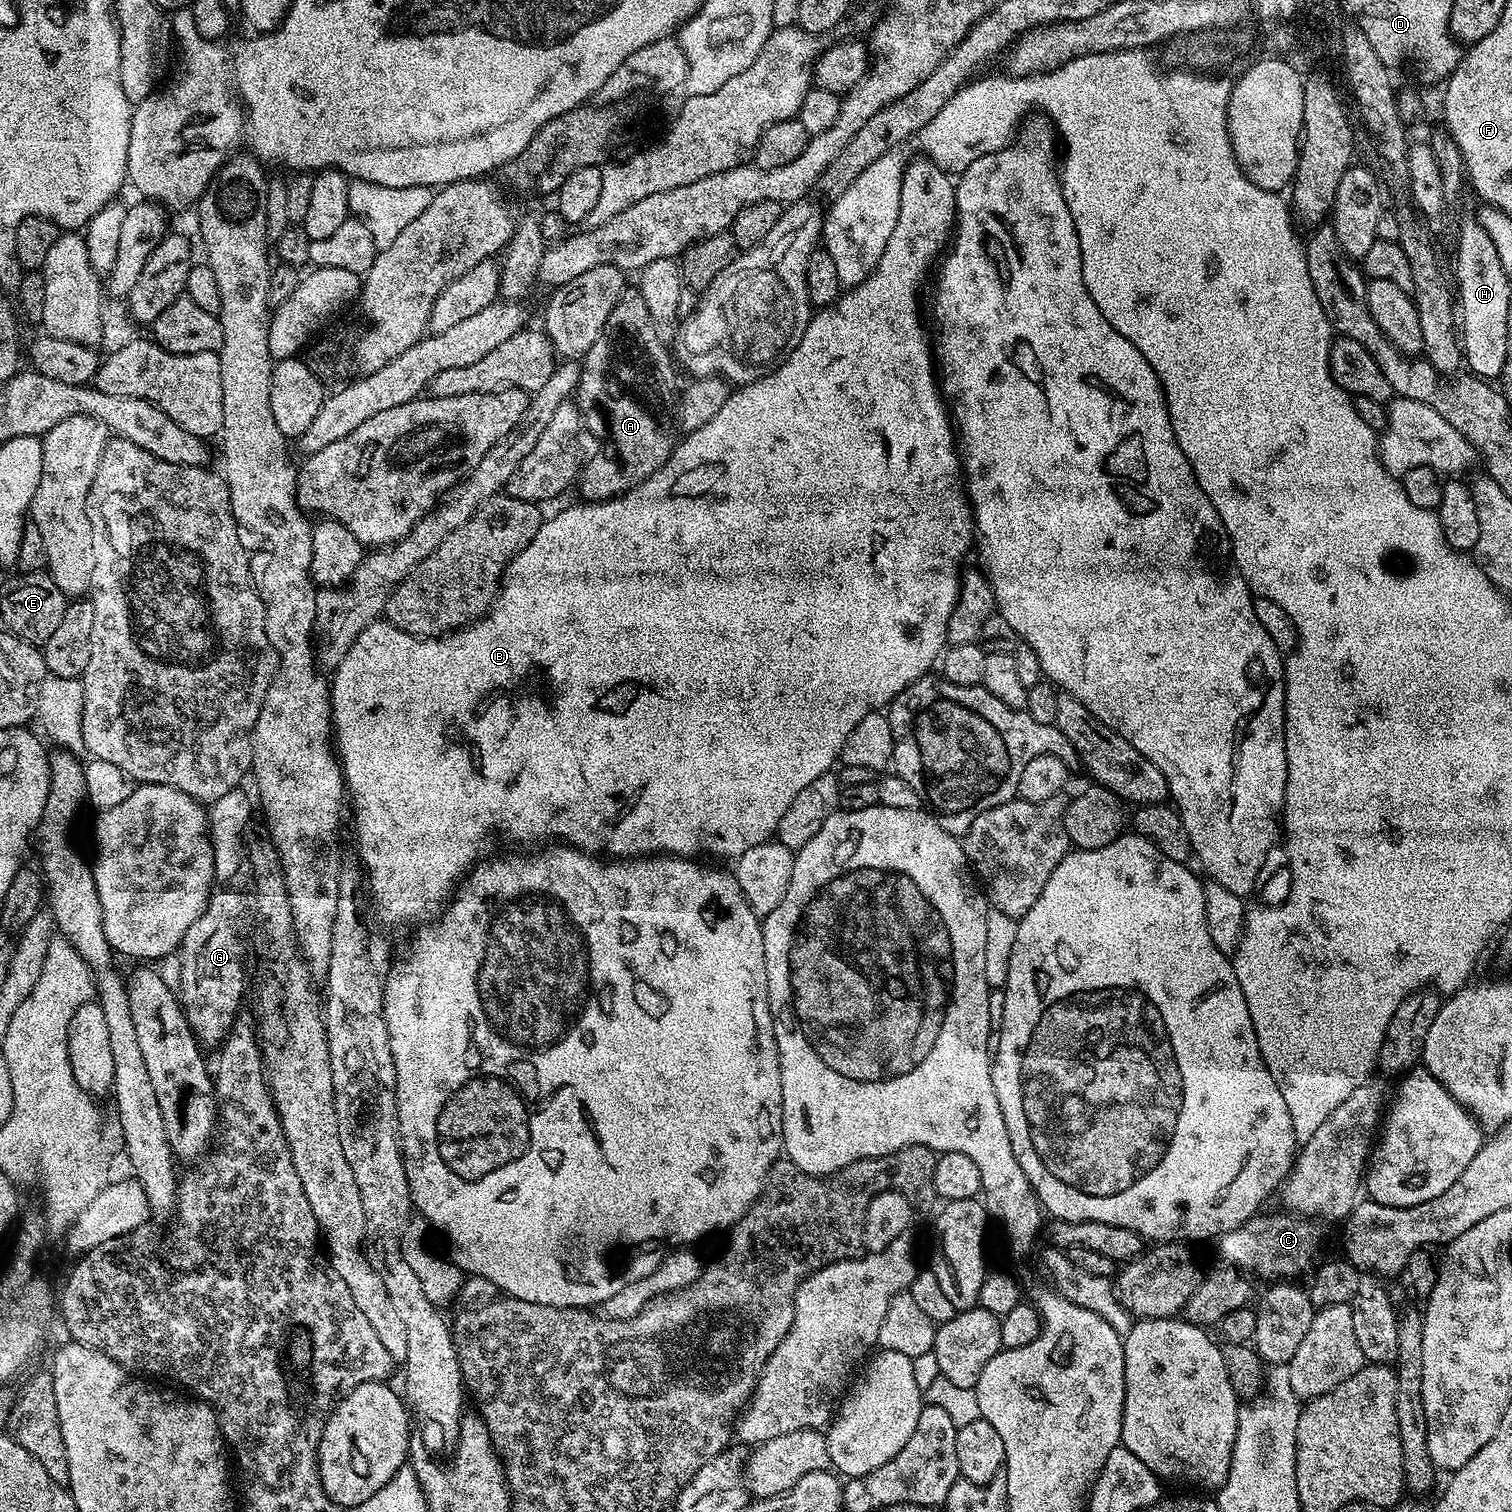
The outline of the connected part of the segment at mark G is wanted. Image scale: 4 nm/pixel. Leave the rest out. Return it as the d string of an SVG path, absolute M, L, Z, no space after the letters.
M213 891L208 898L208 905L203 914L186 930L178 949L180 956L180 988L178 999L184 1008L186 1018L190 1022L193 1034L201 1045L219 1046L223 1044L240 1012L240 998L244 994L244 940L240 935L244 932L244 896L240 892Z

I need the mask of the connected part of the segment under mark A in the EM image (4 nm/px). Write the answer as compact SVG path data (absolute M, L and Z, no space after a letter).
M618 342L616 362L610 362L606 376L610 376L608 382L614 382L614 386L620 388L618 394L628 400L616 402L614 408L594 404L592 408L588 408L582 413L582 424L587 435L589 432L594 439L600 440L596 444L597 456L592 456L589 460L587 457L578 473L578 489L580 488L581 494L584 495L581 497L588 502L611 500L614 496L620 496L623 492L637 488L642 482L649 480L672 457L672 451L678 445L678 437L676 438L678 405L674 402L668 402L666 396L662 394L656 366L652 364L652 356L644 352L644 346L630 344L630 350L628 350L626 342Z

